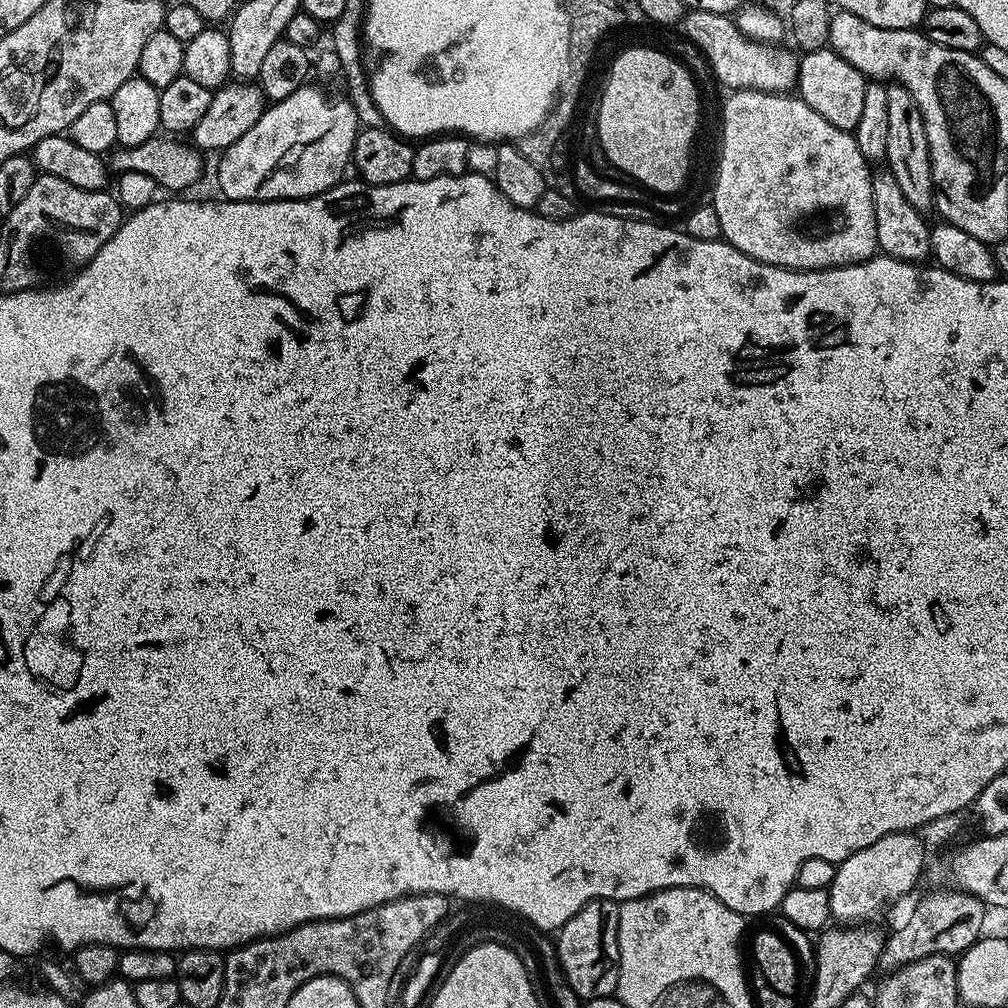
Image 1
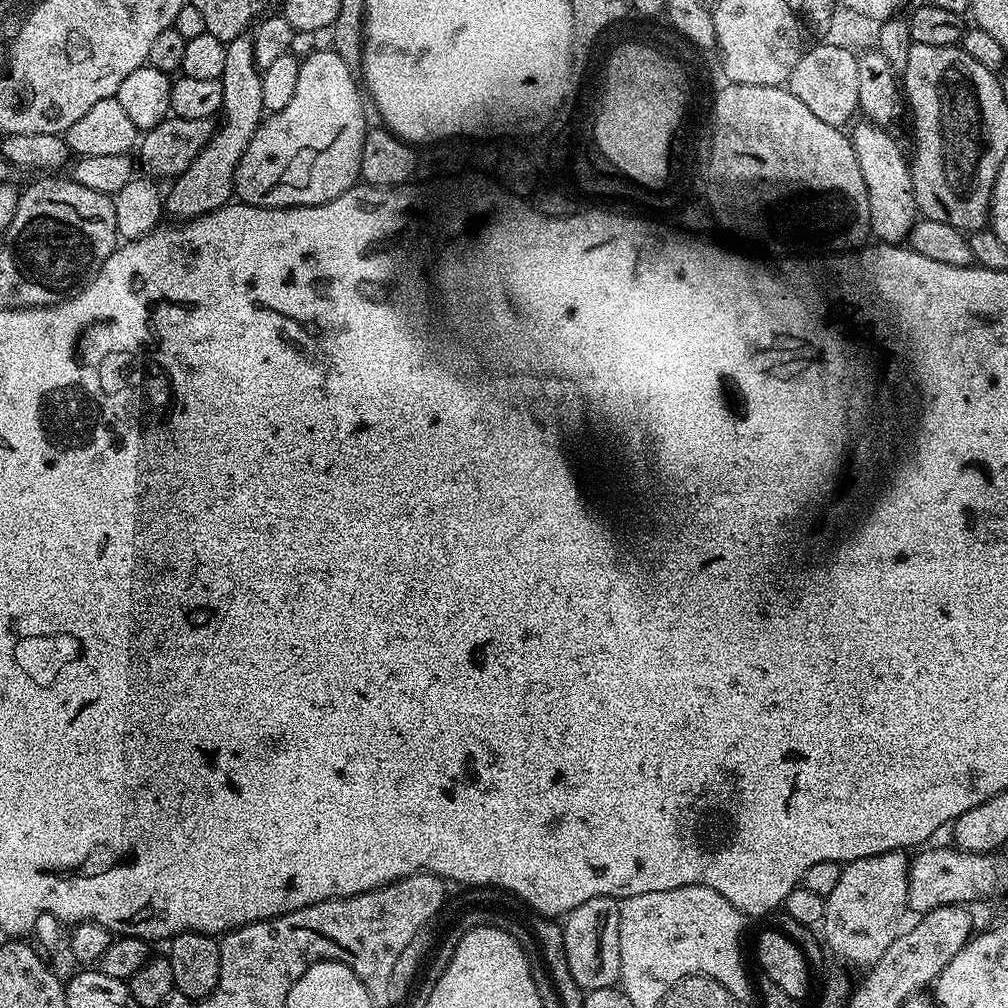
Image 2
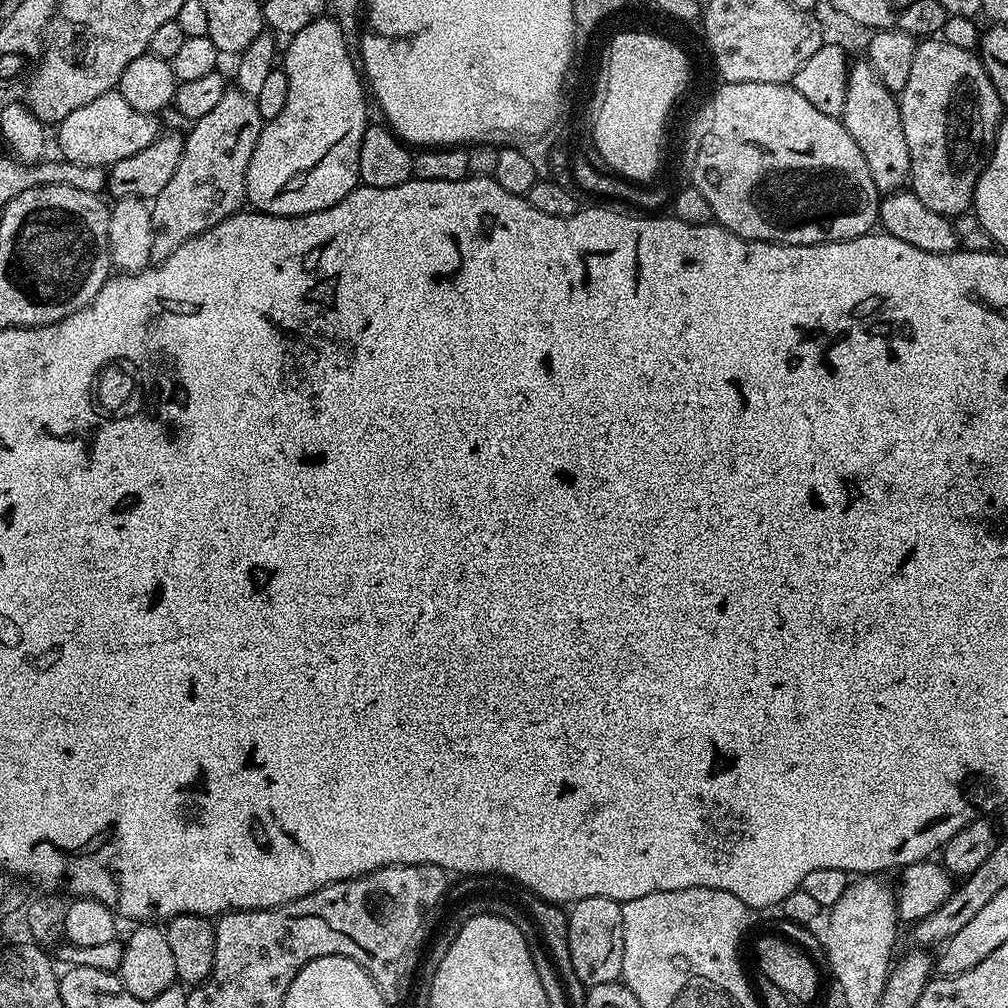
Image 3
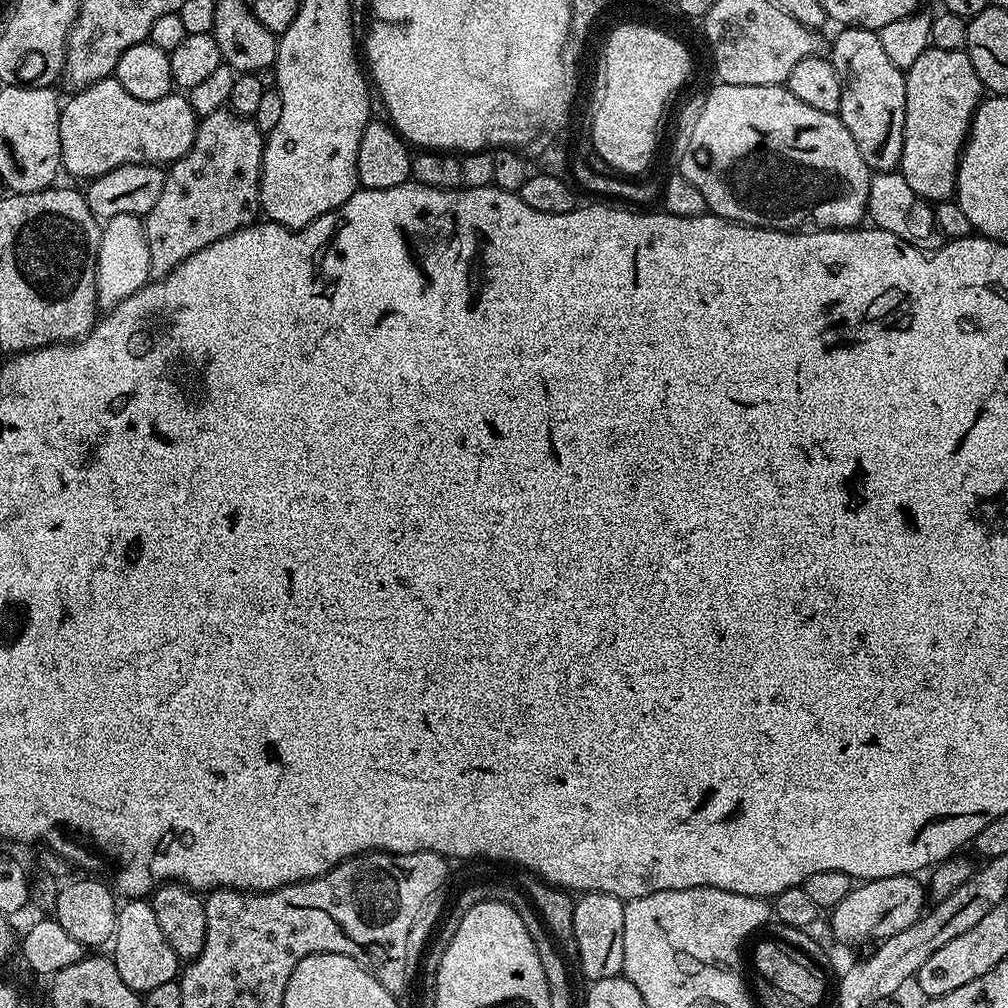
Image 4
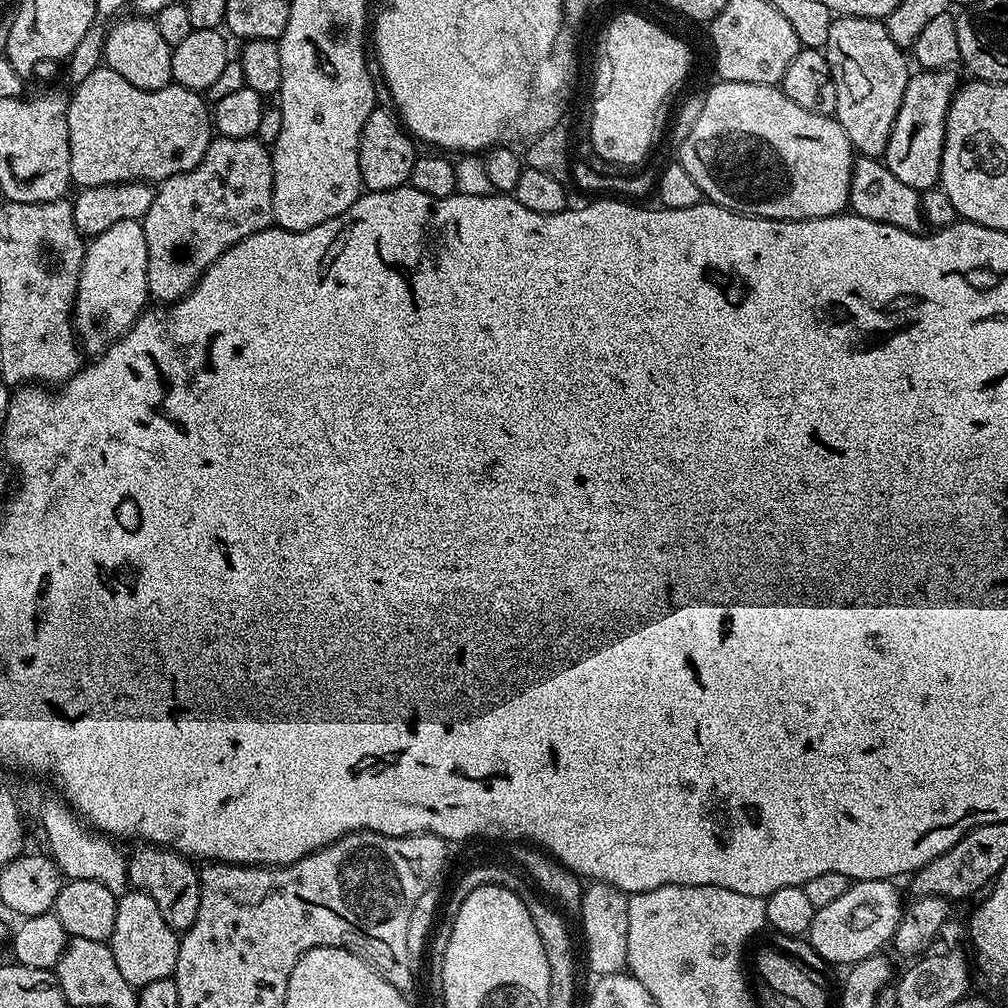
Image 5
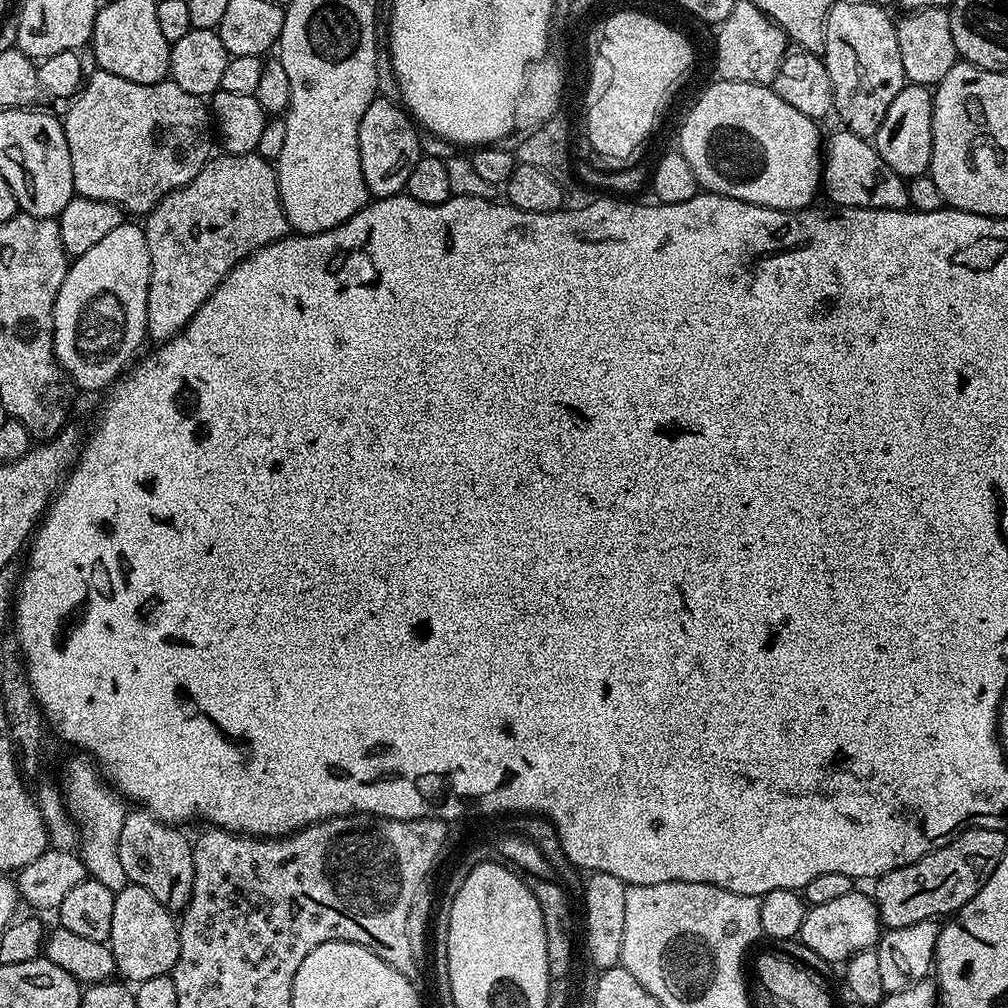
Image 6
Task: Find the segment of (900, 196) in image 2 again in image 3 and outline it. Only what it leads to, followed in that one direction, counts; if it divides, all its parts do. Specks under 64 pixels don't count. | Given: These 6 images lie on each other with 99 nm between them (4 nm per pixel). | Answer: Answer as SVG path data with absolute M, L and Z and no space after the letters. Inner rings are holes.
M867 62L853 63L848 69L846 106L842 117L844 129L858 142L858 150L870 166L870 178L882 194L901 191L910 180L910 150L906 146L906 134L902 130L900 101L874 74Z

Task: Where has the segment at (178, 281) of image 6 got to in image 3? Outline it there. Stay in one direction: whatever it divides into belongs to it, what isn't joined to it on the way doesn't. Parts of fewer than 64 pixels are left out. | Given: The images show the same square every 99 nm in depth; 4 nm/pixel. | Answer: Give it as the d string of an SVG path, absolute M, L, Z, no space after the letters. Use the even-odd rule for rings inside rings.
M229 86L222 94L222 99L214 106L214 110L210 110L210 114L205 114L202 118L198 118L191 125L192 133L184 136L184 149L182 150L182 159L178 161L178 166L174 169L174 174L170 177L170 182L166 182L166 186L162 186L162 190L151 201L152 209L152 259L153 265L161 264L167 256L174 250L178 250L178 246L182 246L182 242L186 242L190 238L194 238L198 234L202 234L206 230L210 230L214 226L218 226L218 222L222 222L226 218L230 218L235 212L241 211L246 204L246 166L250 166L250 154L254 154L254 146L260 137L260 131L265 126L265 120L258 114L258 106L253 97L242 94L234 86Z

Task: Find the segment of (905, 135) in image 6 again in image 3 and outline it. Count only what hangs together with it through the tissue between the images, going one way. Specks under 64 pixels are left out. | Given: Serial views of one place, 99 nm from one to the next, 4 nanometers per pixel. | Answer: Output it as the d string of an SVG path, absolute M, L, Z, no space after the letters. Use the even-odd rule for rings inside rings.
M942 38L921 39L916 46L910 79L898 94L898 99L902 130L910 150L911 192L939 216L955 218L965 215L972 207L976 183L996 142L1000 118L1006 112L1005 105L998 98L998 90L994 90L994 82L990 82L990 74L986 74L984 63L976 52L950 46L950 42Z

